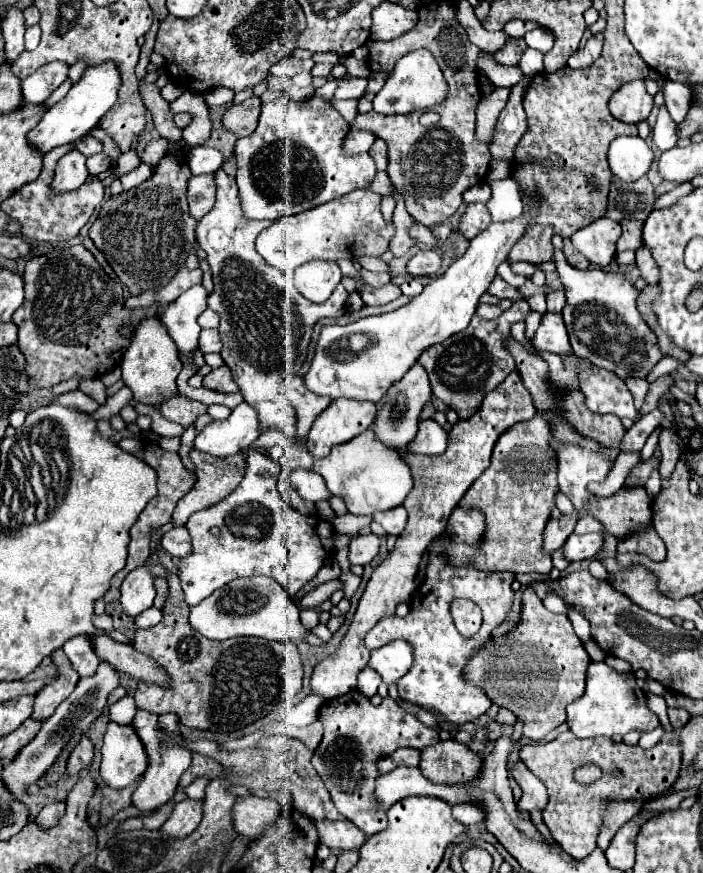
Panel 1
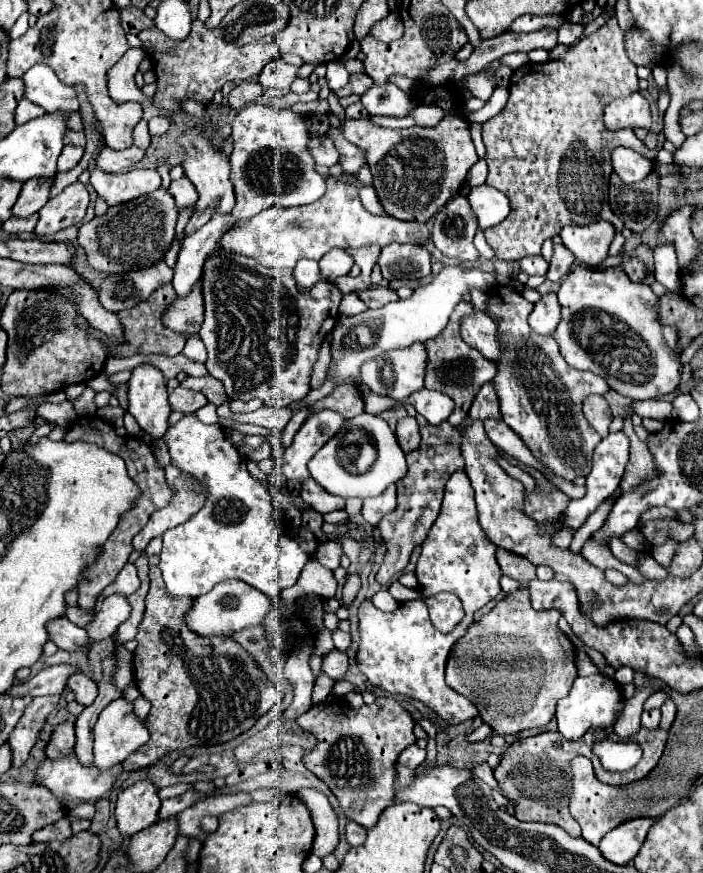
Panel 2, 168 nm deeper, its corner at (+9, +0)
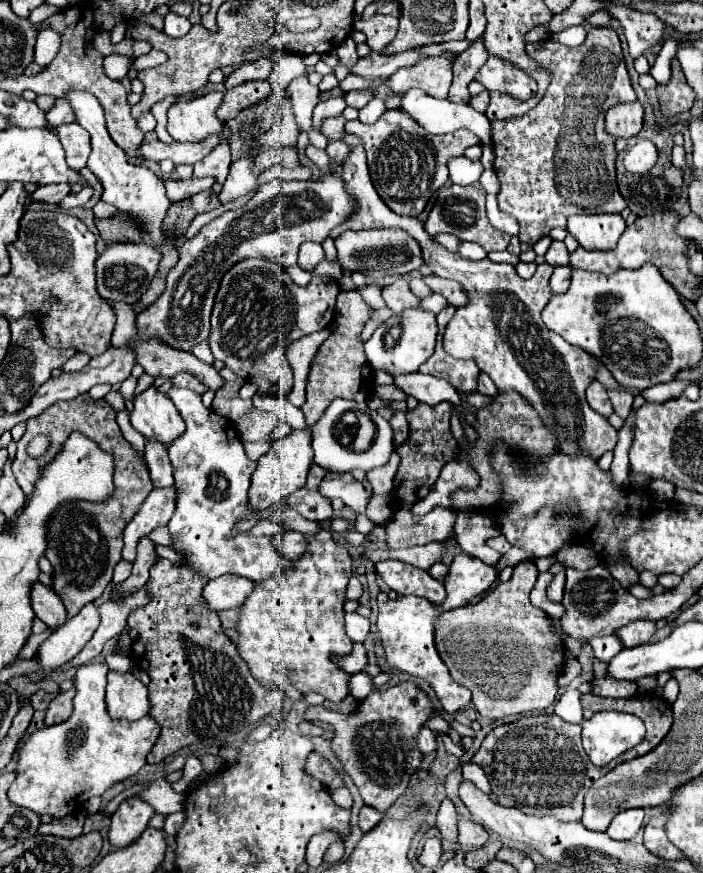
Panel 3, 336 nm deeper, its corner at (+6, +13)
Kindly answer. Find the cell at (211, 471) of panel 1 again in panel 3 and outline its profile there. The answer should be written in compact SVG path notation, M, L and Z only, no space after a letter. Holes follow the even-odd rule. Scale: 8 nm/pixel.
M174 486L152 490L152 494L146 498L138 514L130 520L130 524L124 530L124 550L122 550L124 560L134 562L138 540L142 536L148 536L154 528L168 524L178 500L176 494L178 492L174 490Z

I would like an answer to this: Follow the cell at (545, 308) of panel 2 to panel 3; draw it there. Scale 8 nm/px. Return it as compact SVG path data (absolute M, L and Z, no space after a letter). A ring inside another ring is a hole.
M558 266L554 268L554 274L550 278L550 290L552 294L562 294L570 286L570 266Z

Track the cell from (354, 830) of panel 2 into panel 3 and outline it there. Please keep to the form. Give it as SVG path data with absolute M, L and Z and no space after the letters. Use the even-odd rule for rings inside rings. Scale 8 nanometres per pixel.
M362 806L360 818L358 818L358 826L360 826L362 832L368 832L368 830L372 830L380 822L380 818L382 818L382 814L378 810L374 810L370 806Z

